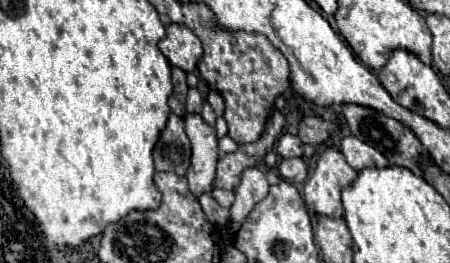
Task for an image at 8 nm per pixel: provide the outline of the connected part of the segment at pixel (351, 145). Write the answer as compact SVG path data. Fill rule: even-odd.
M353 135L343 139L341 151L343 151L347 163L357 171L361 171L365 167L387 167L389 165L387 157L381 151L373 149L371 145L367 145L365 141L361 141Z

